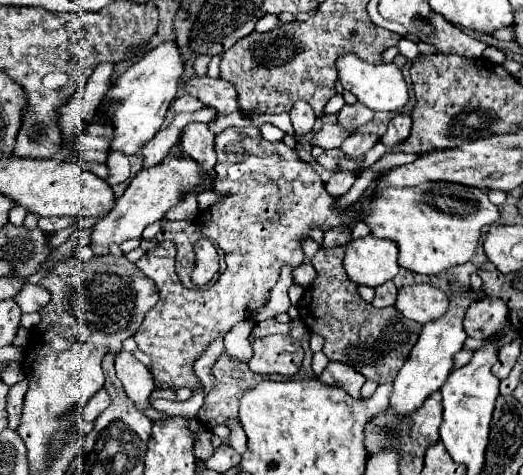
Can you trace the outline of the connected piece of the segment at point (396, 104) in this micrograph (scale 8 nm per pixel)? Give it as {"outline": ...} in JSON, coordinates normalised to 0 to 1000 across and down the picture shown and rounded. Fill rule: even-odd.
{"outline":[[[663,112],[663,116],[652,116],[644,128],[644,158],[648,158],[648,171],[656,179],[660,192],[675,196],[683,204],[686,217],[694,217],[698,225],[713,229],[713,234],[744,234],[744,238],[755,238],[763,229],[771,229],[782,213],[782,200],[778,200],[778,175],[763,149],[759,137],[744,133],[728,133],[728,137],[709,137],[694,124],[686,124],[683,116],[675,112]]]}

